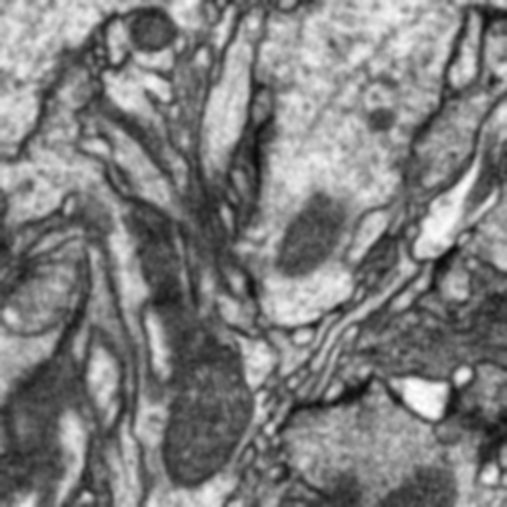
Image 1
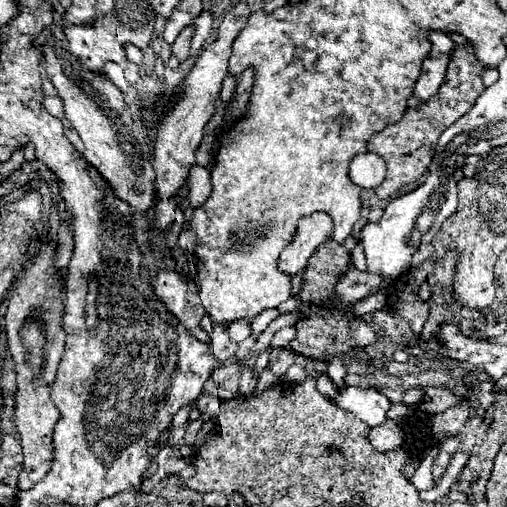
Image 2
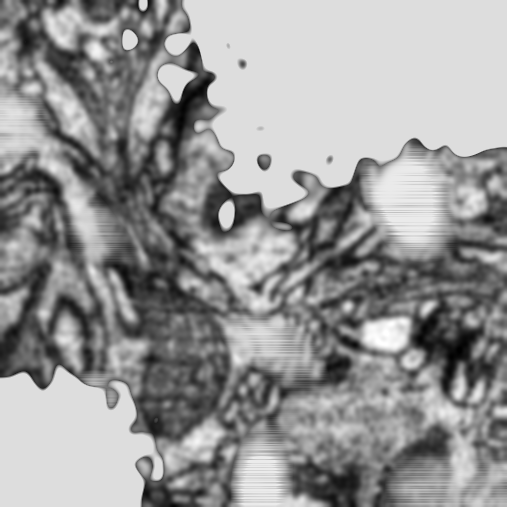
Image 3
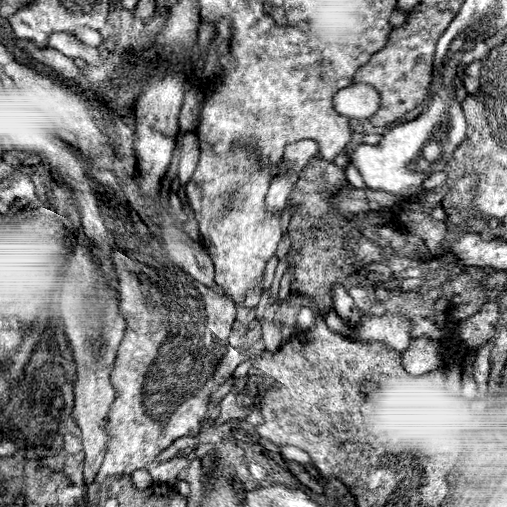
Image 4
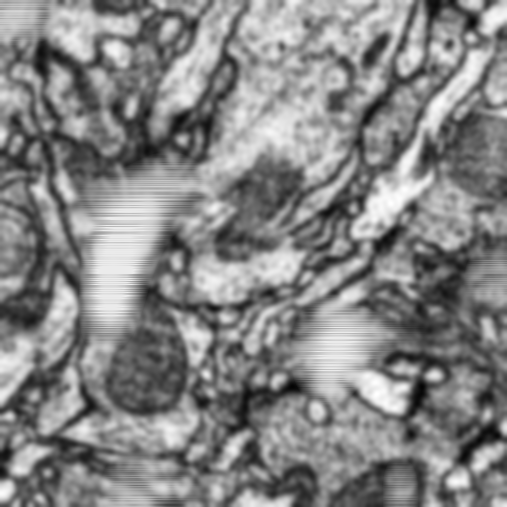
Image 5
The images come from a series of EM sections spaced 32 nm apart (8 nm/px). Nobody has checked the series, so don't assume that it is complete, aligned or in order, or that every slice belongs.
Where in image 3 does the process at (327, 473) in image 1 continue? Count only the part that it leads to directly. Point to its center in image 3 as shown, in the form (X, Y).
(414, 459)

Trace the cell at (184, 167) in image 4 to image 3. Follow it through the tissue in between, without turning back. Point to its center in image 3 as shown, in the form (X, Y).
(163, 154)

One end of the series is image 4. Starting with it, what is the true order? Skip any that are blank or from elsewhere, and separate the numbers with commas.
4, 2, 3, 1, 5

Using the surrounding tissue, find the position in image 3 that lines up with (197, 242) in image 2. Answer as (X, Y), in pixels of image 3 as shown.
(175, 225)

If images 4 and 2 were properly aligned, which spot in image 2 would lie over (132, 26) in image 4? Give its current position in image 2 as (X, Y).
(168, 59)

